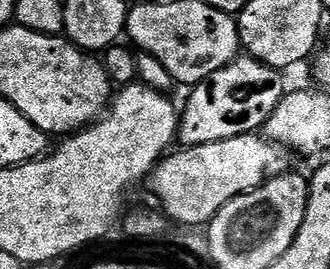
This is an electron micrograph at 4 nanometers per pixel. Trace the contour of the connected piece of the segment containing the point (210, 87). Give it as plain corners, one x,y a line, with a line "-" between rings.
238,57
230,65
226,65
226,69
218,69
218,73
206,77
206,81
195,84
189,90
192,92
188,95
188,104
182,107
178,132
179,142
184,147
210,145
210,141
226,141
230,137
259,132
284,97
286,86
284,86
283,77
285,76
279,70
251,57

